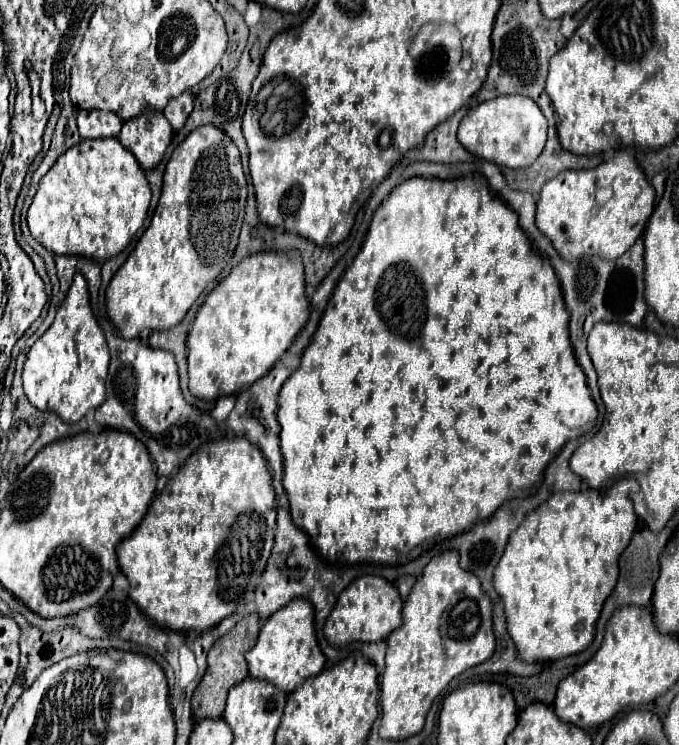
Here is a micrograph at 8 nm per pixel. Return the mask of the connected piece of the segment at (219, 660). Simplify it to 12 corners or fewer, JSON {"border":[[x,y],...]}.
{"border":[[244,616],[208,652],[194,690],[196,720],[222,718],[228,690],[248,678],[244,656],[260,616]]}

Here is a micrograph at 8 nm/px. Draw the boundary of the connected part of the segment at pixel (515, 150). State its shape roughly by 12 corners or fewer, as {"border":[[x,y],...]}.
{"border":[[532,98],[472,108],[458,140],[478,158],[526,168],[548,122]]}

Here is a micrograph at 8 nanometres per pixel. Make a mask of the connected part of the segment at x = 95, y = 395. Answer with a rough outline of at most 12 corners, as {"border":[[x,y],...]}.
{"border":[[78,272],[22,372],[38,410],[104,402],[106,338]]}

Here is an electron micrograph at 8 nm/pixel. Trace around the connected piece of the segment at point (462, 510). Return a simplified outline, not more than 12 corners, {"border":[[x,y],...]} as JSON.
{"border":[[480,176],[378,206],[278,400],[292,522],[406,564],[598,408]]}

